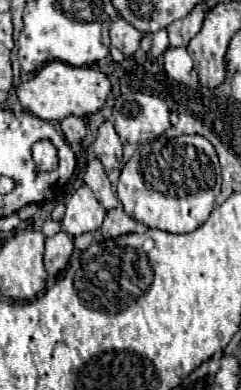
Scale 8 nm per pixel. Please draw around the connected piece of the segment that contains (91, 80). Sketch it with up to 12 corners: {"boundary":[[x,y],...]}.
{"boundary":[[55,60],[17,86],[41,120],[101,110],[103,72]]}

